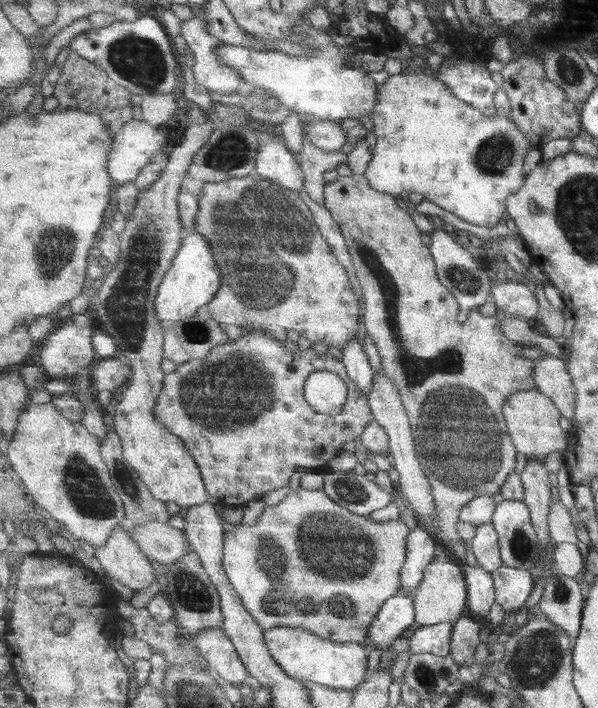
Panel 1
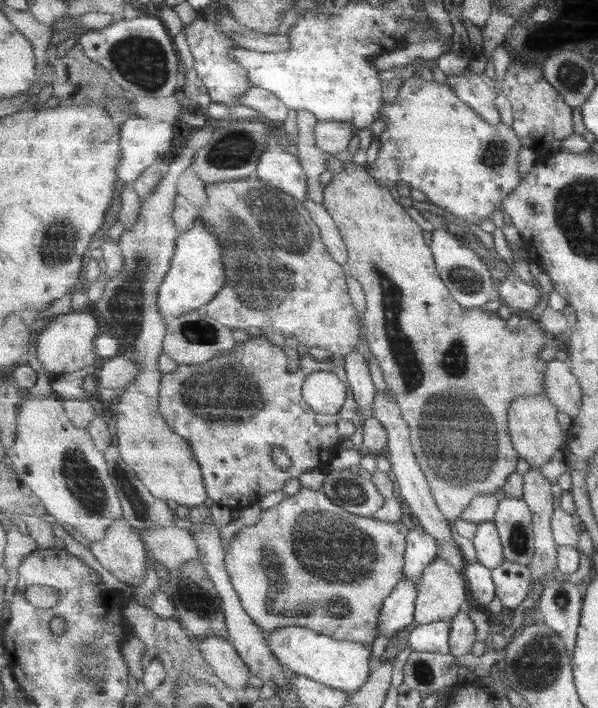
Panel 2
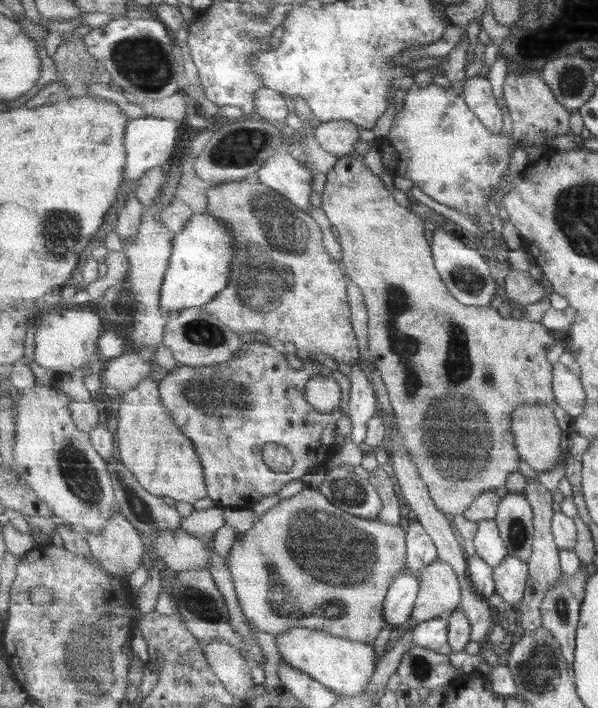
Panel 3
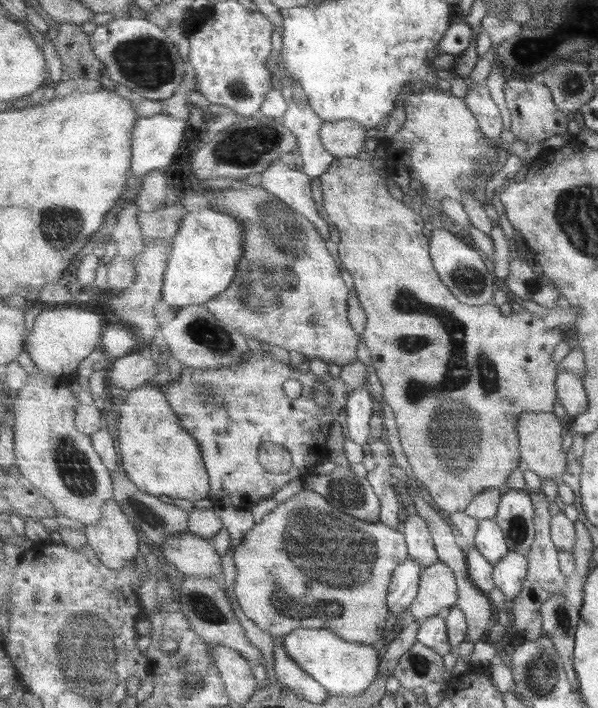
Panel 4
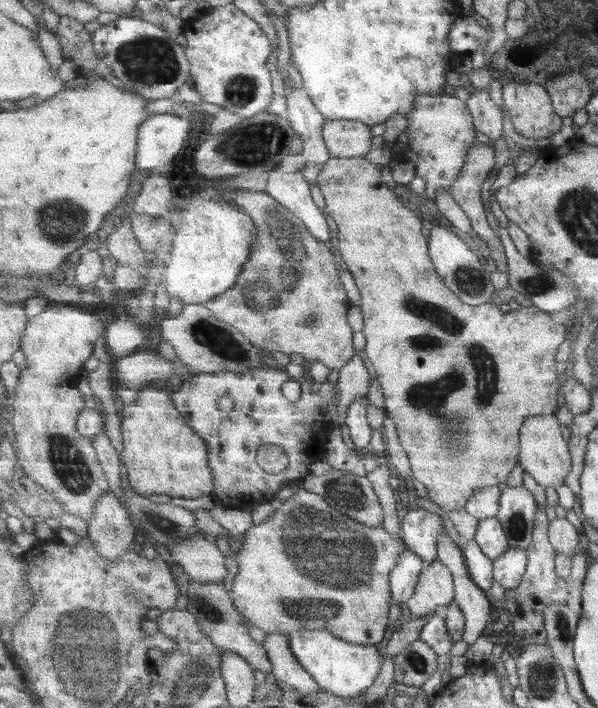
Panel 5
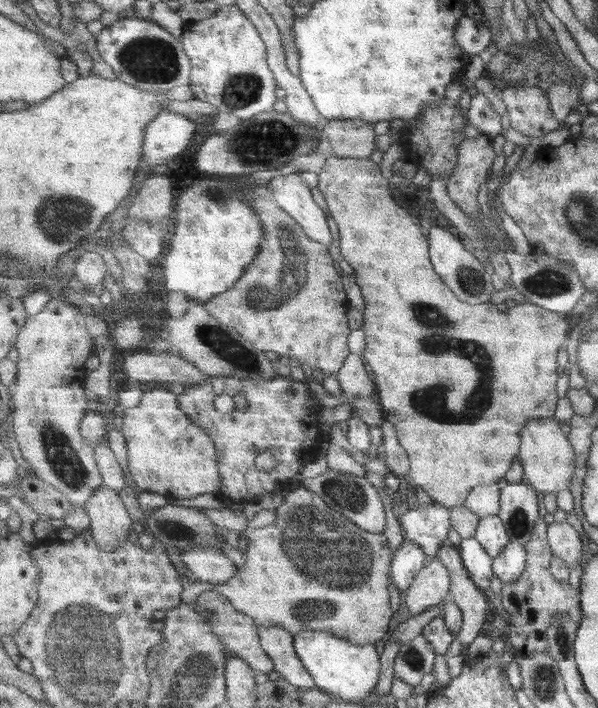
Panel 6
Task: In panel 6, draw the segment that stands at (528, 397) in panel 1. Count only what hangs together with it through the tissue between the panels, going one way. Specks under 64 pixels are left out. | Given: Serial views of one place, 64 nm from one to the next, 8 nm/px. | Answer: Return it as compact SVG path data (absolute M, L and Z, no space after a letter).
M555 417L535 418L525 425L521 434L520 458L524 467L525 481L543 495L546 493L558 495L561 490L567 490L577 474L576 453L568 434L561 432L559 421Z

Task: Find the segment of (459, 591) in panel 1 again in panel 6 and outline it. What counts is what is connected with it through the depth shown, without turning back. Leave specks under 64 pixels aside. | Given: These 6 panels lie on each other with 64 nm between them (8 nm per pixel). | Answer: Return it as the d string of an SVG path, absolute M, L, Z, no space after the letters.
M438 559L430 561L409 587L405 596L408 610L414 616L451 599L452 580L448 569Z

